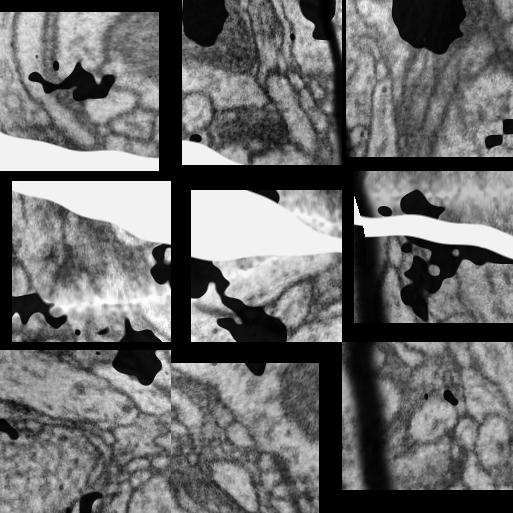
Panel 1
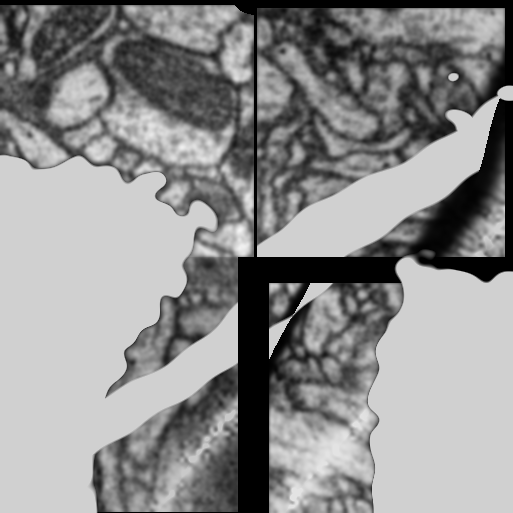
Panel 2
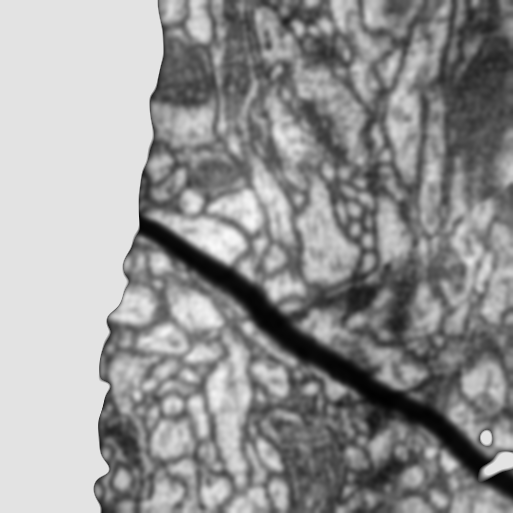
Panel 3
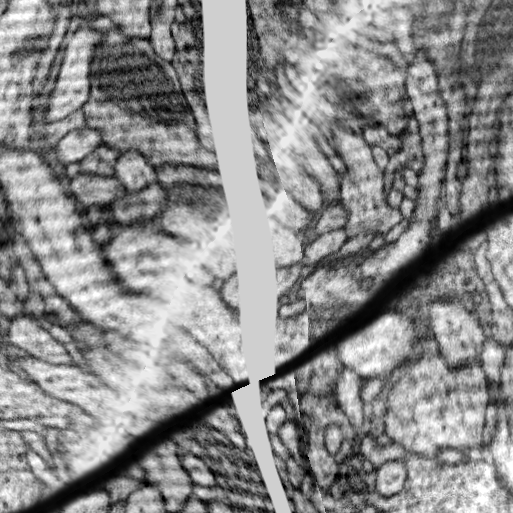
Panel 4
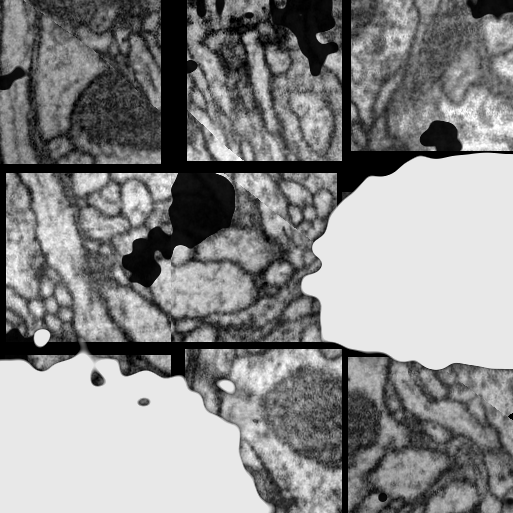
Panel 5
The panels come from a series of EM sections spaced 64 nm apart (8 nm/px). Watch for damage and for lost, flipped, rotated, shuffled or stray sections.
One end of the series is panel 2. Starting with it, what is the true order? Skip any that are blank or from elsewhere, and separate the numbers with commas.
2, 3, 4, 1, 5

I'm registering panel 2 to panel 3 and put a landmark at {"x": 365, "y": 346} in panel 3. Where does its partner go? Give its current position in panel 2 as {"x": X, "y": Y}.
{"x": 337, "y": 415}

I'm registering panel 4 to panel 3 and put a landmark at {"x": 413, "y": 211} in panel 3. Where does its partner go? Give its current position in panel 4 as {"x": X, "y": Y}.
{"x": 438, "y": 173}

